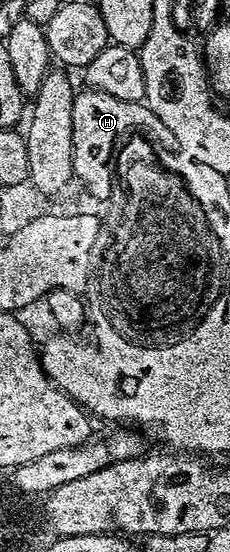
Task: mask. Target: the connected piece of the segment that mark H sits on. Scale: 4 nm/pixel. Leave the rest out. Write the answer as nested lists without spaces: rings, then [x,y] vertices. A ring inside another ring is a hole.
[[[83,87],[78,90],[75,94],[75,98],[73,99],[73,167],[71,168],[71,172],[73,174],[74,180],[76,182],[80,181],[81,184],[87,188],[87,193],[91,197],[96,197],[97,200],[106,202],[108,198],[111,196],[111,181],[113,185],[113,178],[117,173],[117,162],[119,160],[119,151],[123,148],[123,145],[126,144],[128,140],[136,135],[142,135],[147,139],[156,139],[155,137],[164,137],[168,136],[167,128],[163,126],[161,123],[161,119],[157,119],[157,115],[152,111],[152,109],[147,108],[146,104],[136,103],[134,101],[126,101],[125,99],[117,99],[113,95],[109,95],[105,91],[101,91],[100,89],[93,89],[90,87]]]

